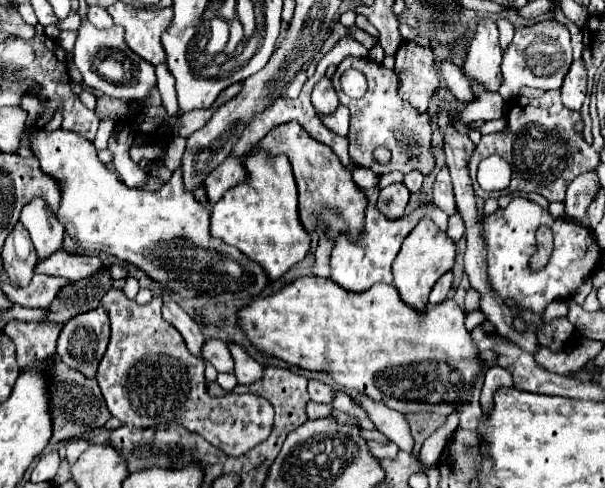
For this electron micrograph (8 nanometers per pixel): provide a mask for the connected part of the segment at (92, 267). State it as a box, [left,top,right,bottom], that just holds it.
[37,250,105,280]

